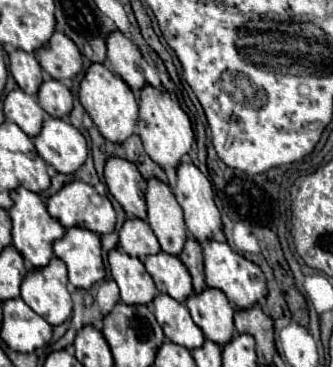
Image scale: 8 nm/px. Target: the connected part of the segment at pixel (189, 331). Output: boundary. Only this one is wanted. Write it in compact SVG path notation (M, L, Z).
M159 294L151 302L151 308L153 308L157 322L161 324L167 340L181 344L189 350L193 350L205 342L203 332L193 322L193 318L183 302L171 298L169 294Z

